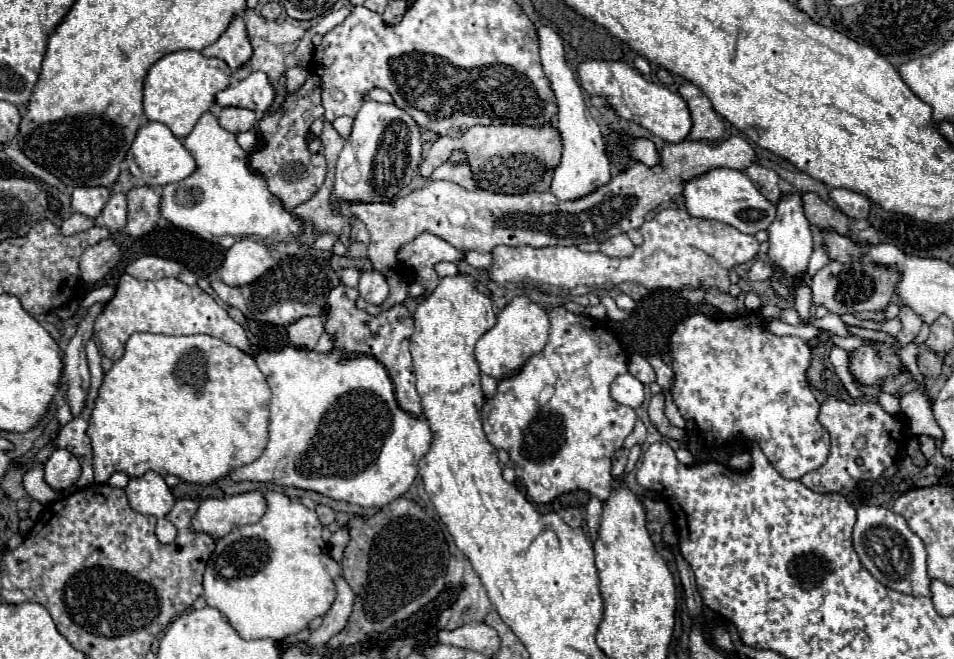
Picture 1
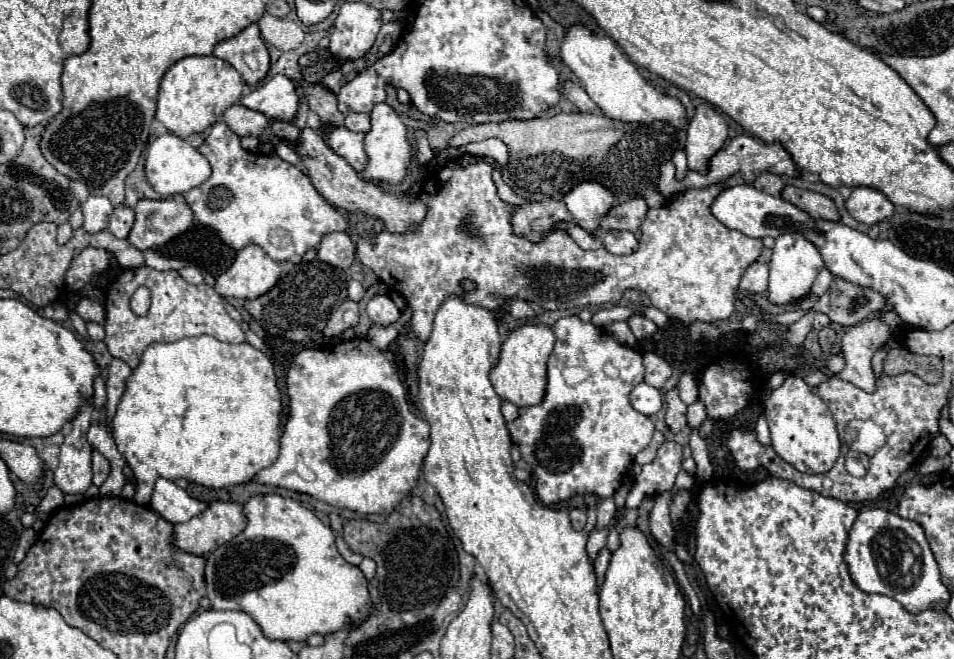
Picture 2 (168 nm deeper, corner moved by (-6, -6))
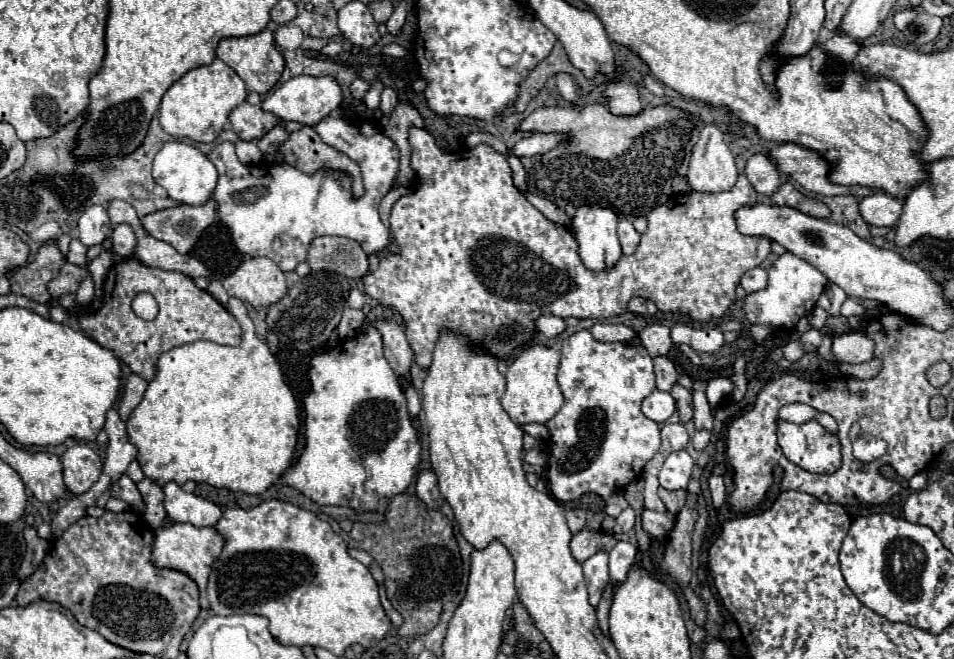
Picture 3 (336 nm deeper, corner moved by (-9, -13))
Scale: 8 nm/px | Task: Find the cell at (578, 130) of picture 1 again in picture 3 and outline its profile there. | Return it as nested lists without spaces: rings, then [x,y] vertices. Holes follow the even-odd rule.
[[[579,206],[571,232],[579,242],[579,256],[589,270],[611,268],[621,258],[617,214],[601,206]]]

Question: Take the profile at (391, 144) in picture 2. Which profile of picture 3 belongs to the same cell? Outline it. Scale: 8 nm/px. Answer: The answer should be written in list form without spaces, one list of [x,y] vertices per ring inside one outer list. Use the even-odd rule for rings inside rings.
[[[385,88],[383,92],[381,92],[381,112],[385,114],[385,116],[391,116],[393,114],[393,110],[395,110],[395,106],[397,106],[397,92],[393,90],[393,88]]]

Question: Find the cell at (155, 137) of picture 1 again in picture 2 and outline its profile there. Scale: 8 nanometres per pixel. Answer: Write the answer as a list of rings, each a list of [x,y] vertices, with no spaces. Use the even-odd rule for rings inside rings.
[[[166,133],[156,137],[146,151],[146,179],[148,183],[154,187],[154,191],[158,191],[162,197],[172,197],[178,193],[186,193],[198,185],[202,185],[208,177],[210,177],[210,163],[208,159],[194,149],[192,145],[188,145],[184,139]]]

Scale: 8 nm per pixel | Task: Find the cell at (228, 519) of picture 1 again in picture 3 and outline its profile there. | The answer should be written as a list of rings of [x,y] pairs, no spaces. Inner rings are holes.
[[[169,524],[163,530],[155,530],[155,544],[153,544],[153,564],[159,568],[173,568],[173,570],[181,570],[185,574],[189,574],[199,590],[201,590],[201,608],[209,610],[209,600],[207,600],[207,578],[211,572],[211,564],[219,558],[221,550],[225,546],[225,538],[221,534],[217,534],[215,526],[207,526],[207,528],[197,528],[193,524]]]

